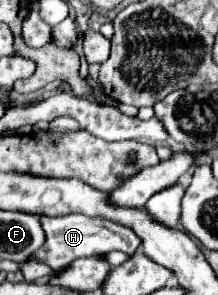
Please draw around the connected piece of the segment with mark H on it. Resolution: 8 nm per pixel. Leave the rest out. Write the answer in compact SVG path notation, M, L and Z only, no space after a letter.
M69 214L63 218L41 216L41 226L43 226L47 238L45 238L45 244L41 246L41 250L37 250L37 254L33 254L33 260L47 264L55 274L65 270L73 260L85 258L85 256L101 256L111 250L121 250L131 256L141 244L141 240L137 238L137 234L131 228L125 228L121 224L115 224L115 222L103 220L103 218L89 218L83 214Z

